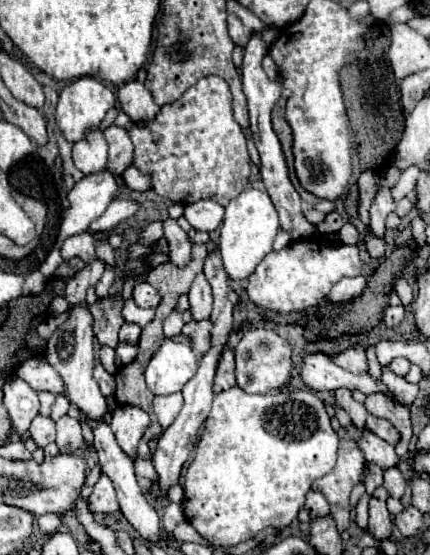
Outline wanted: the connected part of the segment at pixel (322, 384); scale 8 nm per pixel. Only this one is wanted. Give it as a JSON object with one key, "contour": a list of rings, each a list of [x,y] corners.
{"contour":[[[322,353],[306,355],[300,375],[302,375],[302,381],[314,391],[336,391],[340,387],[346,387],[350,391],[362,391],[364,395],[382,393],[394,405],[400,405],[400,401],[388,391],[388,387],[382,381],[374,379],[370,373],[354,375],[354,373],[338,367],[330,357],[326,357]]]}

